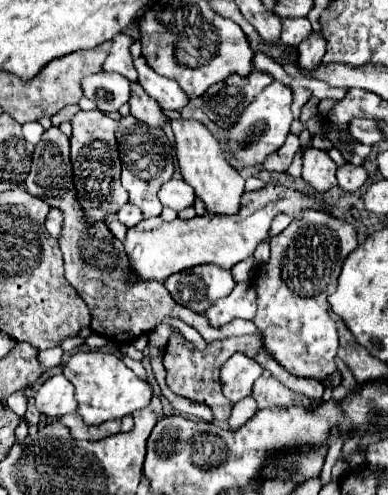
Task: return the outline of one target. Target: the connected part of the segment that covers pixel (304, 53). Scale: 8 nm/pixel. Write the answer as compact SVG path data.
M312 31L296 49L298 49L298 55L300 55L302 69L314 71L316 65L322 61L324 53L326 53L326 39L322 37L322 33Z

